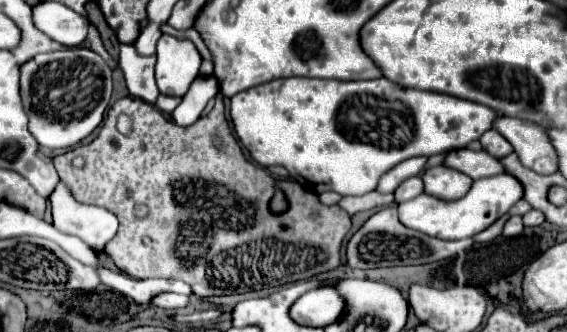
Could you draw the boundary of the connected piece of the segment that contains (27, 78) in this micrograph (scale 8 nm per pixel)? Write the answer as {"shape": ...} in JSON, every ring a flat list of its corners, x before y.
{"shape":[[88,48,36,54,20,66,20,96,28,114,28,130,40,146,72,148,102,122,112,94,110,66]]}

